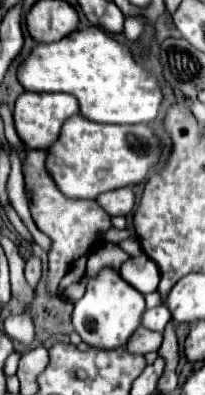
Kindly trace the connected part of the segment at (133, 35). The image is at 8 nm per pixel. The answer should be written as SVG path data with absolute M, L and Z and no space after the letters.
M126 18L126 26L124 26L124 36L128 42L136 42L142 34L144 28L144 20L142 18Z

